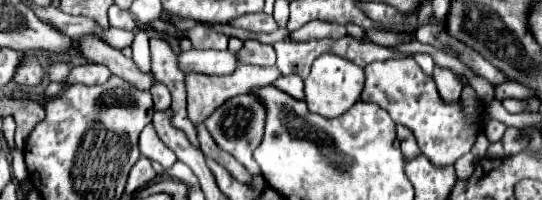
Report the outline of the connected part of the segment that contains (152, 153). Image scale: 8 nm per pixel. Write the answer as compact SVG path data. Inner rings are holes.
M148 124L140 134L140 154L148 160L160 162L164 170L170 170L170 166L174 166L176 162L176 154L158 138L152 124Z

